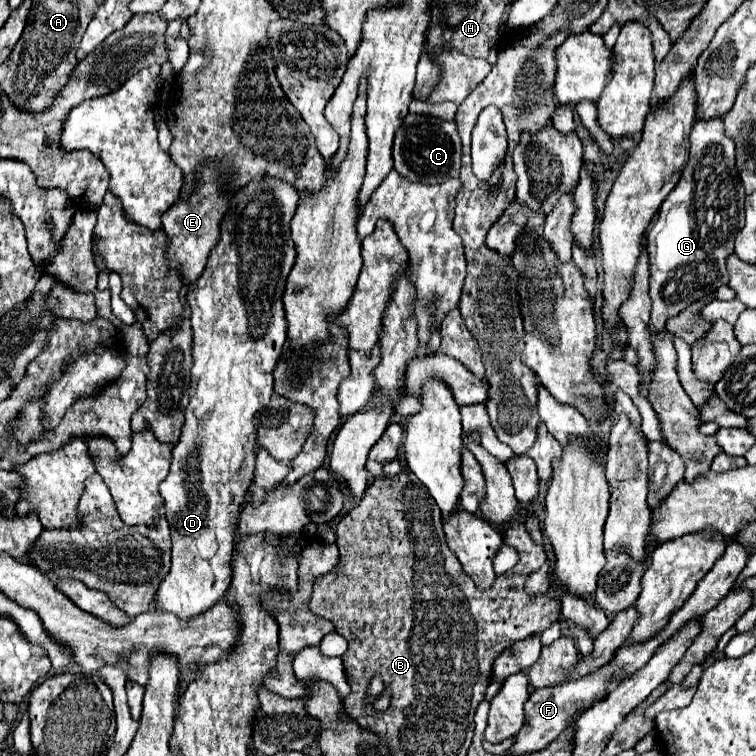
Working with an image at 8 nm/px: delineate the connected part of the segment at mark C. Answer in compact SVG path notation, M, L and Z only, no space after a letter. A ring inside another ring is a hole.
M409 114L395 134L393 160L395 170L409 182L441 184L449 178L457 178L461 168L461 140L455 122L425 114Z

